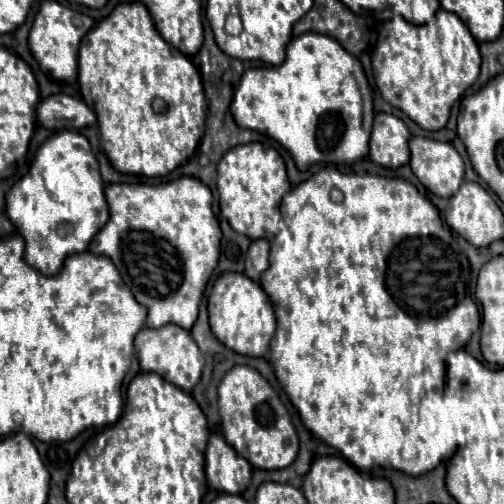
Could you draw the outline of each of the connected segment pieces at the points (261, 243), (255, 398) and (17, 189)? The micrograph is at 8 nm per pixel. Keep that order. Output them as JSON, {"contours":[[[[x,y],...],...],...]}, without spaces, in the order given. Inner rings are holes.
{"contours":[[[[254,240],[250,244],[248,256],[246,256],[246,276],[250,280],[260,280],[260,274],[268,268],[268,242],[266,240]]],[[[234,366],[230,372],[226,372],[218,386],[218,408],[224,438],[254,468],[280,470],[294,462],[298,454],[298,436],[290,414],[260,372],[250,366]]],[[[60,130],[50,136],[34,154],[30,170],[6,192],[6,214],[26,242],[24,258],[44,276],[56,276],[72,252],[86,252],[92,236],[108,222],[108,204],[104,200],[104,182],[100,178],[98,160],[90,150],[90,142],[76,130]]]]}

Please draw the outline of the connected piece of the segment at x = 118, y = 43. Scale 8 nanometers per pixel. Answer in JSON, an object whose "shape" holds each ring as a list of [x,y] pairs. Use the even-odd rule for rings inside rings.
{"shape":[[[140,2],[118,4],[108,18],[98,22],[92,32],[88,32],[84,44],[80,44],[78,82],[82,100],[96,114],[102,149],[110,164],[122,174],[138,174],[148,178],[166,176],[194,154],[204,136],[206,96],[200,72],[190,62],[190,58],[172,48],[158,34],[148,8],[144,8]],[[154,98],[162,98],[166,102],[164,112],[154,112]]]}

